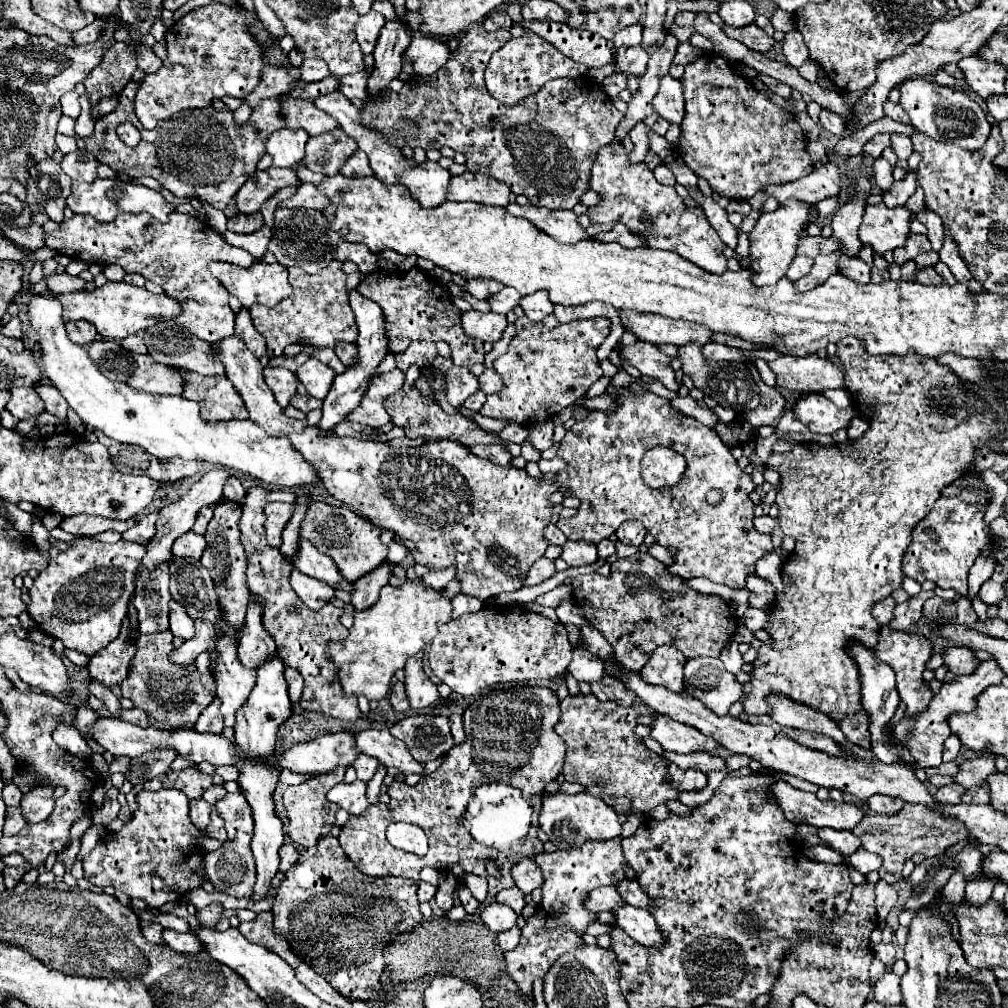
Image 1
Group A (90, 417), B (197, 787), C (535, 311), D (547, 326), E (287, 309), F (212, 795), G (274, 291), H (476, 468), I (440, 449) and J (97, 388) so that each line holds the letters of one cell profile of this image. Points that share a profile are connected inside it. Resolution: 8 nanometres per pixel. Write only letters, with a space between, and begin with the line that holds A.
A J
B
C
D
E
F
G
H I

